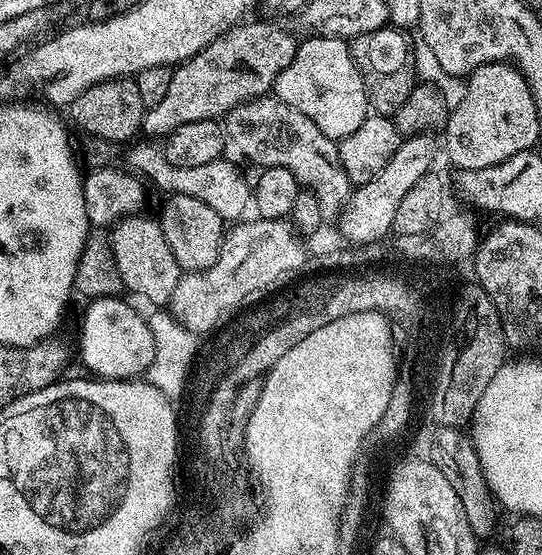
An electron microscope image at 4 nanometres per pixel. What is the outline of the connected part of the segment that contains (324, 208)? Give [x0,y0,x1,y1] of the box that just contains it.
[225,96,353,224]

